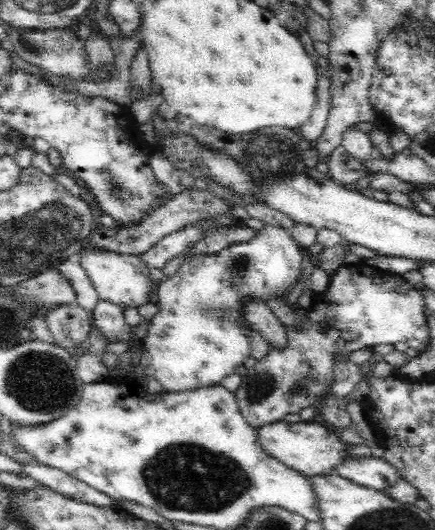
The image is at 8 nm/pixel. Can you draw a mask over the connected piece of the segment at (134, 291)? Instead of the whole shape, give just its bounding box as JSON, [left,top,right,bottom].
[74,244,150,308]

